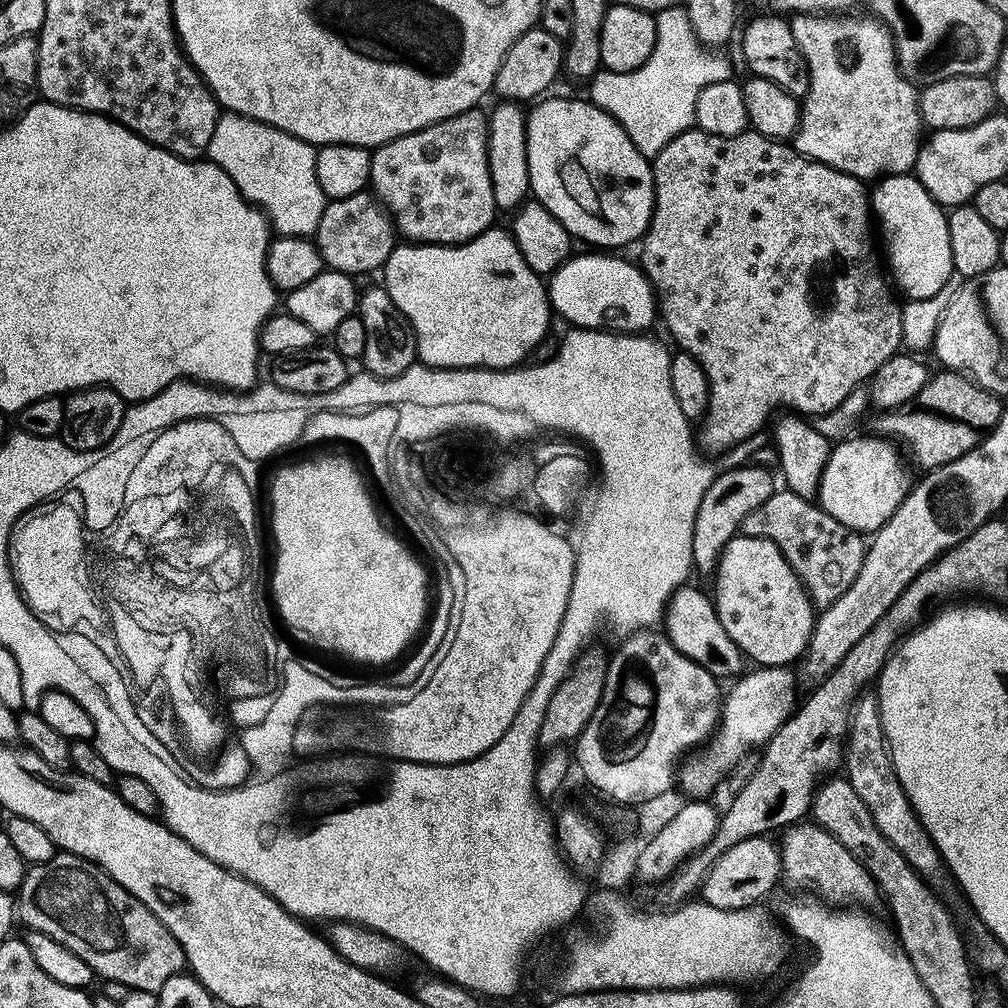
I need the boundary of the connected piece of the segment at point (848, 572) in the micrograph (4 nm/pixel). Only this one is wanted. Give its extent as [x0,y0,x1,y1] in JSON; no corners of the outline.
[740,490,866,610]

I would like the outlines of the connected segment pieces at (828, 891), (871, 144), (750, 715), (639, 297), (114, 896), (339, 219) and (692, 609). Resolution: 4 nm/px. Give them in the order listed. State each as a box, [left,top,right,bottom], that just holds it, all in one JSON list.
[[778,822,878,906],[790,14,922,182],[678,666,793,798],[547,254,658,334],[18,851,186,993],[314,190,398,274],[662,586,742,678]]

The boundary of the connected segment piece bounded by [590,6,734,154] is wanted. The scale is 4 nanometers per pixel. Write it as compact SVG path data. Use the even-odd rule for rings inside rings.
M687 7L661 8L655 13L656 17L656 41L654 50L642 66L638 66L629 72L610 72L601 70L592 77L591 103L597 104L604 112L610 112L612 117L620 123L622 130L634 142L634 146L648 154L655 154L661 148L665 148L678 134L687 132L696 123L696 107L698 106L698 94L710 82L726 82L733 79L732 64L723 56L723 51L709 50L701 45L700 40L694 34L694 30L688 21Z

